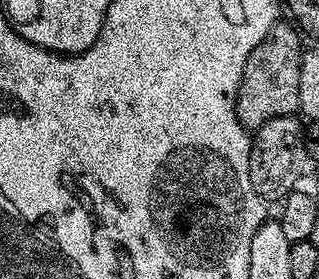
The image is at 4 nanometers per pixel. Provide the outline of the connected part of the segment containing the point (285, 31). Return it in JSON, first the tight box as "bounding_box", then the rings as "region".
{"bounding_box":[237,22,302,130],"region":[[[278,22],[269,36],[247,58],[247,66],[243,66],[243,78],[237,91],[237,117],[246,128],[256,130],[271,118],[292,116],[300,109],[302,51],[301,33],[292,23]]]}

